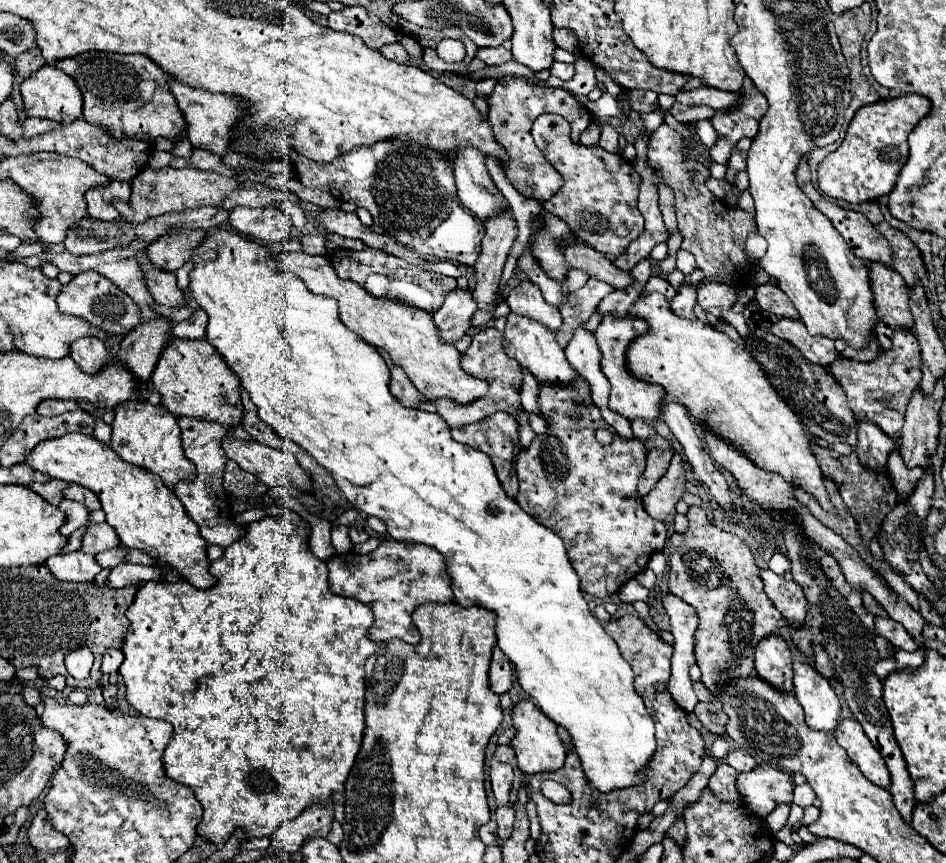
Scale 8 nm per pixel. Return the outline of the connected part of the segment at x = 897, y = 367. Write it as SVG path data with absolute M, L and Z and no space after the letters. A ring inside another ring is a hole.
M901 328L897 334L893 334L891 350L881 352L879 358L869 364L851 362L839 356L829 368L835 380L845 390L855 416L861 422L877 424L887 436L897 440L901 436L901 426L905 420L909 398L921 382L921 350L913 332Z

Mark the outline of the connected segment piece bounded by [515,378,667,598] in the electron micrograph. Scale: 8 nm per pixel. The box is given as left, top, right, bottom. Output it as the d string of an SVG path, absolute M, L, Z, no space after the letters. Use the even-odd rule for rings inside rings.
M579 378L569 388L547 388L541 386L539 404L549 420L547 434L537 436L533 444L517 456L517 478L519 478L519 494L517 504L539 524L545 522L547 528L557 532L567 546L567 556L571 566L581 578L581 590L605 598L609 596L609 576L619 574L619 588L629 578L637 576L645 570L649 556L655 550L661 550L665 546L667 528L663 522L653 520L641 502L641 496L637 492L637 480L645 468L645 448L641 440L621 440L619 436L613 438L613 448L603 448L597 438L595 430L607 428L605 420L601 420L601 414L597 408L593 408L589 396L589 386ZM579 410L579 420L571 420L569 412Z

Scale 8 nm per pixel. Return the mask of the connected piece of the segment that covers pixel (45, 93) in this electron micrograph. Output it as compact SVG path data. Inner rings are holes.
M45 66L45 68L37 70L33 76L29 76L27 80L23 80L21 96L23 96L23 102L25 102L27 116L47 118L47 120L55 120L59 124L71 124L71 122L81 118L83 96L79 92L75 80L55 66Z

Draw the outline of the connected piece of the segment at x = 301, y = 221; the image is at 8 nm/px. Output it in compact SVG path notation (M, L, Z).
M281 204L281 206L277 206L279 210L283 210L287 216L289 216L289 220L291 220L291 224L297 228L297 230L303 230L305 228L305 214L303 214L303 210L297 206L297 204Z

